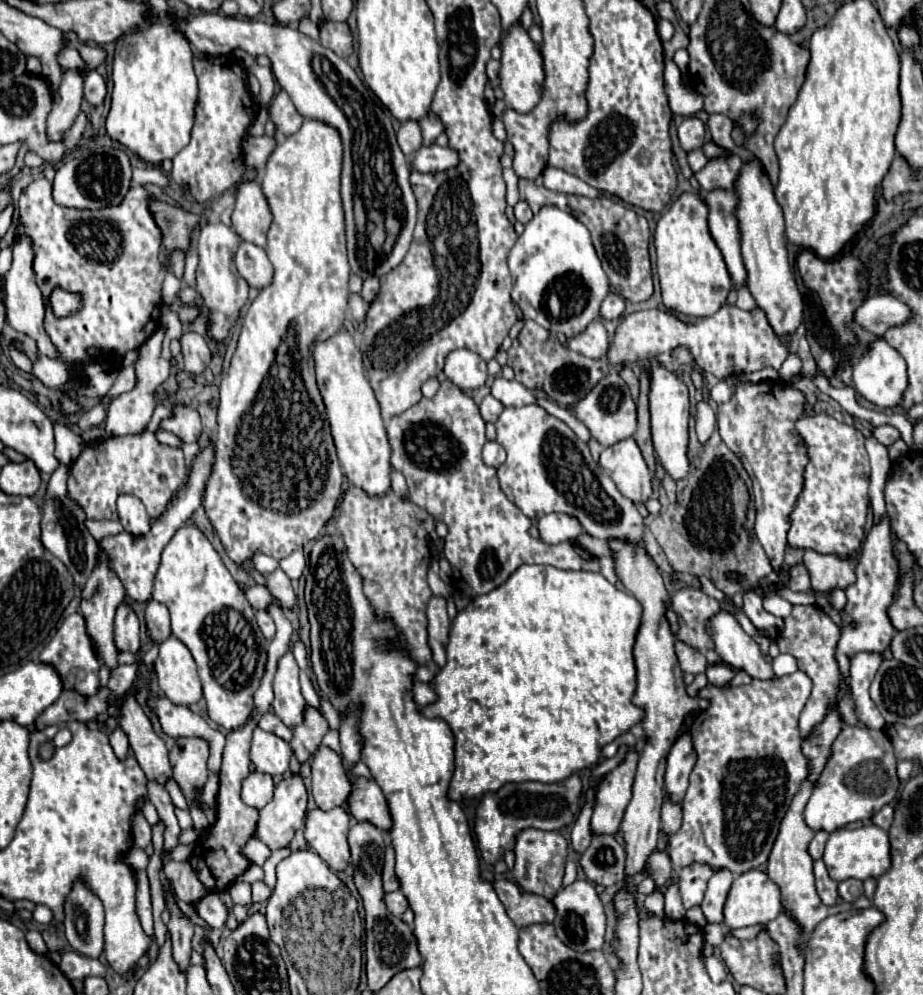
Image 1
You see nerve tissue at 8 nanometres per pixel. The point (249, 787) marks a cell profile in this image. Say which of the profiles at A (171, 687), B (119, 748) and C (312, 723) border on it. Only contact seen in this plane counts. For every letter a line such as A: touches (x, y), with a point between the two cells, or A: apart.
A: apart
B: apart
C: apart

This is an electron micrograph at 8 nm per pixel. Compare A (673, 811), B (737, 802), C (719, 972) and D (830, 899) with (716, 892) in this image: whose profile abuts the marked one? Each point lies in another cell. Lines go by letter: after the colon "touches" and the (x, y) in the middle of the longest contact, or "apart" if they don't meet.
A: apart
B: touches (728, 870)
C: apart
D: apart

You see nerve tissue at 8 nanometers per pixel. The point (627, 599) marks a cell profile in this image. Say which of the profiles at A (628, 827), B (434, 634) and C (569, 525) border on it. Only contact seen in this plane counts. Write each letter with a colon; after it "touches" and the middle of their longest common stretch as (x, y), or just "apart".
A: touches (633, 654)
B: touches (446, 645)
C: apart

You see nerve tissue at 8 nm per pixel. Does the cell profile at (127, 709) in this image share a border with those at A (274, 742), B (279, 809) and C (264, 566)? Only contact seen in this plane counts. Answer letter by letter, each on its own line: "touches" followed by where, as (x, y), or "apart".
A: apart
B: apart
C: apart

